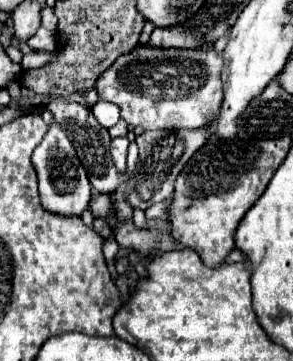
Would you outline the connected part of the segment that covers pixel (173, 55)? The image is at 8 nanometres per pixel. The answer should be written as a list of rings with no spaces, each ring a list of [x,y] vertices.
[[[136,46],[102,72],[94,88],[98,90],[98,100],[116,104],[122,120],[134,127],[140,126],[144,130],[204,128],[220,114],[220,102],[224,100],[220,68],[224,68],[224,58],[222,52],[216,52],[214,48],[172,50]]]

